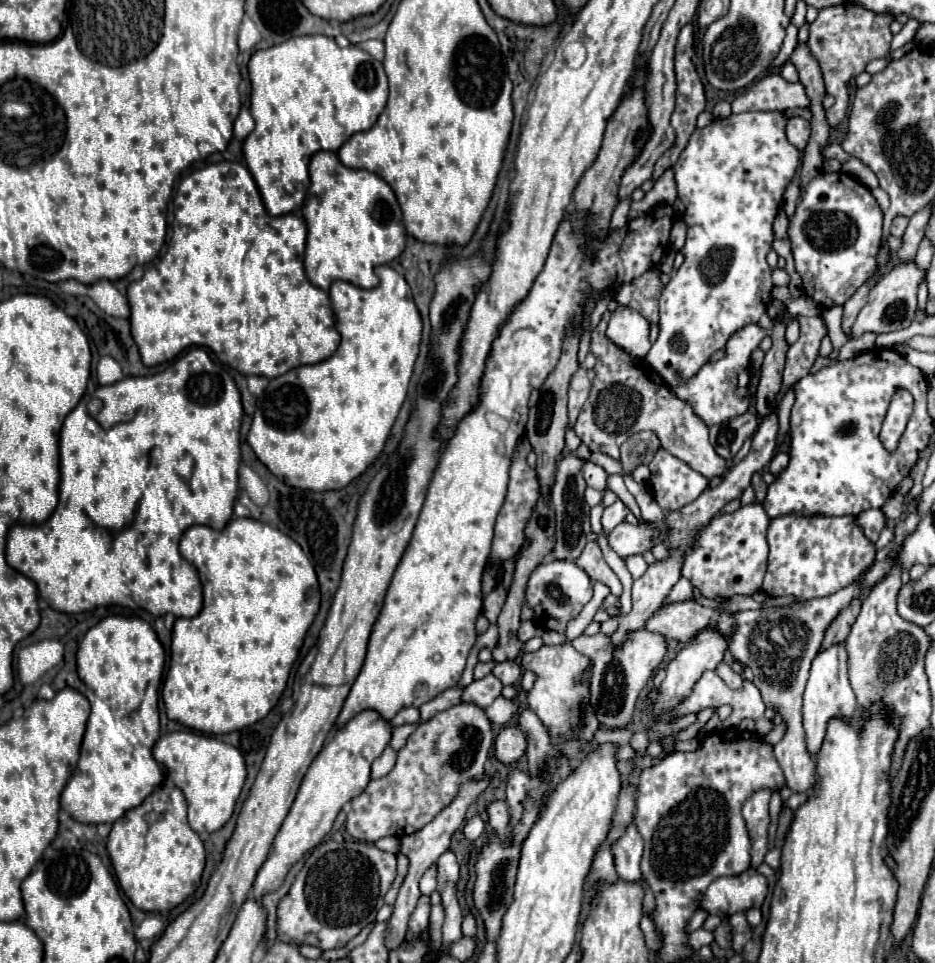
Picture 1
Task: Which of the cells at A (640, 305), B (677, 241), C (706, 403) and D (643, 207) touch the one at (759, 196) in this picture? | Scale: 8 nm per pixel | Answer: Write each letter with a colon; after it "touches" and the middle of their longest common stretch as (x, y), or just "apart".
A: touches (658, 304)
B: touches (686, 233)
C: touches (738, 330)
D: touches (675, 181)

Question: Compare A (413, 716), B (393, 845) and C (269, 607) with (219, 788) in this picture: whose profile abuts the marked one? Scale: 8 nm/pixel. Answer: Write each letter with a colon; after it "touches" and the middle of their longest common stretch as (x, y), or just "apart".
A: apart
B: apart
C: touches (200, 732)

